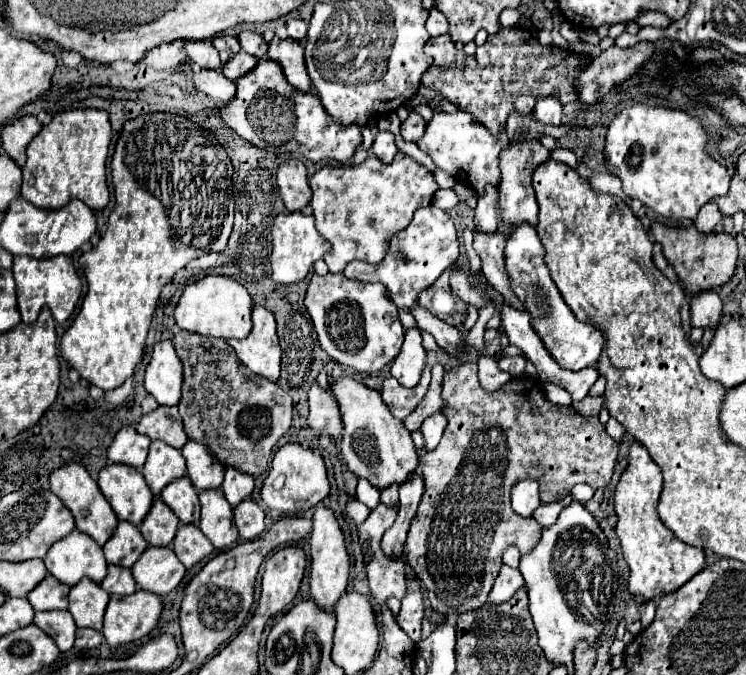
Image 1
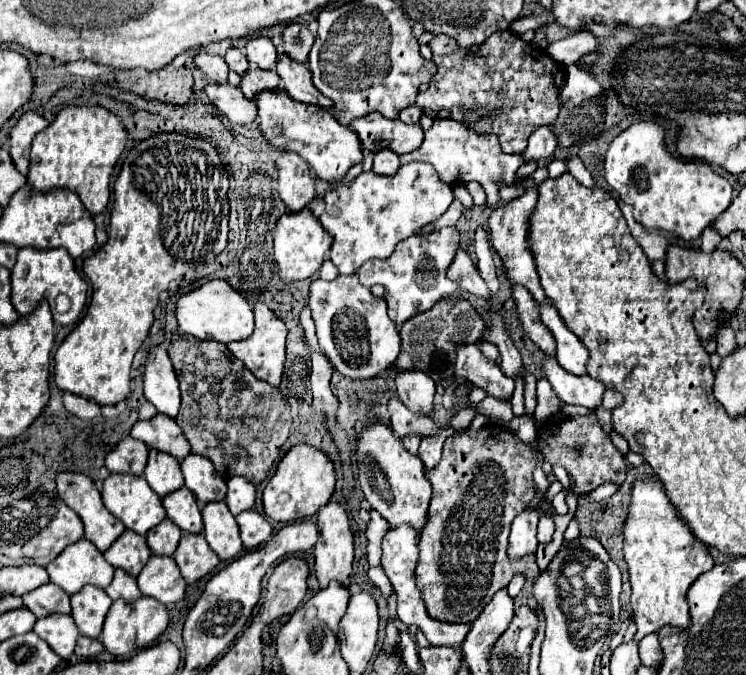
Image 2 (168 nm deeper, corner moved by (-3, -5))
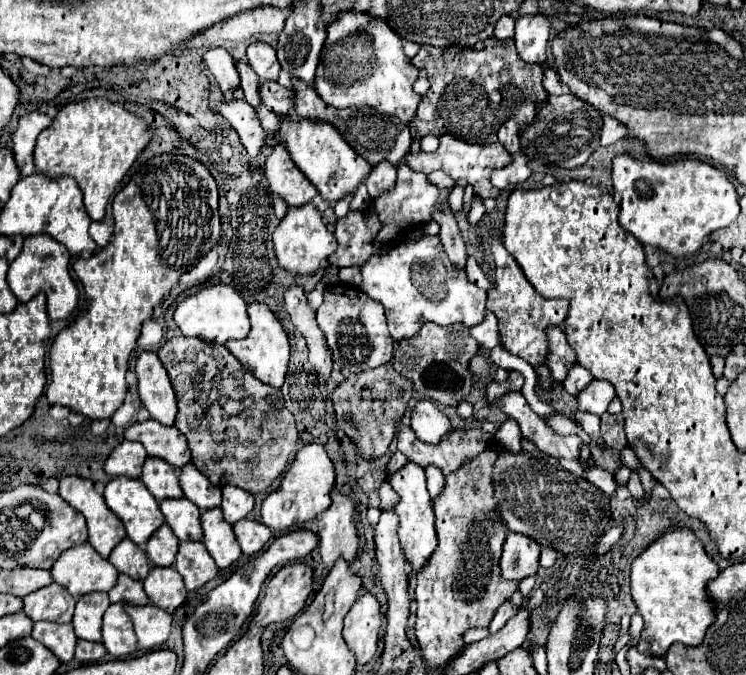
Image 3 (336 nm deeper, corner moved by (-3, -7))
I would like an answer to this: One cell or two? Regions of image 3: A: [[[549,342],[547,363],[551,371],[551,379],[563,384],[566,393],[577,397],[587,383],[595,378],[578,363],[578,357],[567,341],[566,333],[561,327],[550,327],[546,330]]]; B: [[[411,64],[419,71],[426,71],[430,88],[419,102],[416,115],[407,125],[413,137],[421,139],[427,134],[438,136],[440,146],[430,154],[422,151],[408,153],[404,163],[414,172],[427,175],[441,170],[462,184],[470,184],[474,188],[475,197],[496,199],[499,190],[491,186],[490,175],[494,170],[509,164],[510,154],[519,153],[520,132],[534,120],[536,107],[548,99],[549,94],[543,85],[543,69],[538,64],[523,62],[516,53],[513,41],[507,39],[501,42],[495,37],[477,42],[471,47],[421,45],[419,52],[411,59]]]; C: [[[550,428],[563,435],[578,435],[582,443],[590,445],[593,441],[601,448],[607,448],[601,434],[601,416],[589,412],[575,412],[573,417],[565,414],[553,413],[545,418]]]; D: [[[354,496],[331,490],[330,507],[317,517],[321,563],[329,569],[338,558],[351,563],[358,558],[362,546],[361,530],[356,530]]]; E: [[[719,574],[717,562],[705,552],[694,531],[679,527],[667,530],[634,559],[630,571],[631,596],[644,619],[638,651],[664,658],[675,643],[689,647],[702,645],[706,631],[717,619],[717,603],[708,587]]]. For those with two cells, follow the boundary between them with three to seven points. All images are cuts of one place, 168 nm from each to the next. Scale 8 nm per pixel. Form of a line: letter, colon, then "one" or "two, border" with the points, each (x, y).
A: two, border (578, 364), (576, 363), (567, 372), (563, 383)
B: two, border (439, 137), (442, 134), (448, 134), (470, 143), (479, 144), (497, 141), (510, 153)
C: two, border (571, 418), (582, 429), (592, 441)
D: one
E: one

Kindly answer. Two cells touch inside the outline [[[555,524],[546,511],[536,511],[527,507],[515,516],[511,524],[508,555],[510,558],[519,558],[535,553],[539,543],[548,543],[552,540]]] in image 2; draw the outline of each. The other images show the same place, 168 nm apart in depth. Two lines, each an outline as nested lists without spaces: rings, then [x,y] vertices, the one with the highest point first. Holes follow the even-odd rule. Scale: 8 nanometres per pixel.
[[[527,507],[515,516],[509,537],[508,555],[510,558],[519,558],[537,551],[539,513],[534,508]]]
[[[546,511],[539,513],[539,522],[537,525],[537,539],[539,543],[548,543],[552,540],[554,534],[555,524]]]

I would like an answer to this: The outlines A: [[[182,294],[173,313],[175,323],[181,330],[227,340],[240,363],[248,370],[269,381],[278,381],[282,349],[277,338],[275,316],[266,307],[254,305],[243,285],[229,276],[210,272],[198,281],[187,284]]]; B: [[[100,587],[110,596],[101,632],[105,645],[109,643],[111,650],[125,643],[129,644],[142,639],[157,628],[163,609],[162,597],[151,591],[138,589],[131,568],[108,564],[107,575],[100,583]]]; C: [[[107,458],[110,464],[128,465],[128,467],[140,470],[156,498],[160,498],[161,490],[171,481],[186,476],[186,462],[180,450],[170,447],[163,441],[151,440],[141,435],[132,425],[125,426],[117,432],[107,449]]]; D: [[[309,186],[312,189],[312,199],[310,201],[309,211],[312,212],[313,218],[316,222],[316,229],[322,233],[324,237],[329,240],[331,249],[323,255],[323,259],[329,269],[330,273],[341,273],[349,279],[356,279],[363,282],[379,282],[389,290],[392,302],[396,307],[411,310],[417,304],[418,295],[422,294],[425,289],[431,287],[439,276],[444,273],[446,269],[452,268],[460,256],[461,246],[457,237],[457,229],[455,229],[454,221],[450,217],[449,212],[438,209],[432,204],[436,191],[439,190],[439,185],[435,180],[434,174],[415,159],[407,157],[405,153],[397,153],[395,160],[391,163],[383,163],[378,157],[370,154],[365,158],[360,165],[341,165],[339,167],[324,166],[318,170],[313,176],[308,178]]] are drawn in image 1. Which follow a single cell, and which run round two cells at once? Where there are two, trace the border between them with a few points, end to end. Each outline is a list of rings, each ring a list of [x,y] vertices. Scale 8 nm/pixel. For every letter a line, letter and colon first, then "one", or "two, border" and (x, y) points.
A: two, border (254, 305), (251, 309), (251, 328), (248, 333), (243, 338), (232, 337), (227, 340)
B: two, border (138, 589), (131, 594), (113, 594), (110, 596)
C: two, border (152, 440), (149, 443), (141, 470)
D: two, border (431, 204), (421, 207), (389, 241), (380, 260), (374, 263), (352, 260), (341, 271)

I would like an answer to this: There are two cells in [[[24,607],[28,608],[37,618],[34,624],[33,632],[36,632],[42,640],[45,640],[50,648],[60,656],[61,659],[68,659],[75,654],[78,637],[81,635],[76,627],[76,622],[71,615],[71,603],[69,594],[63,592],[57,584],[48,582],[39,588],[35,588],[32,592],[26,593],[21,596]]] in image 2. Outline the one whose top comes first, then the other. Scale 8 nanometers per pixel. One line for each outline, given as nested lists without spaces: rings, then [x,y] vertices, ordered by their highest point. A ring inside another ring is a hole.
[[[50,581],[35,588],[32,592],[26,593],[21,598],[24,607],[34,613],[36,618],[45,618],[56,613],[71,614],[72,611],[69,594]]]
[[[59,613],[37,618],[33,632],[45,640],[61,659],[68,659],[75,654],[77,640],[81,635],[72,615]]]

